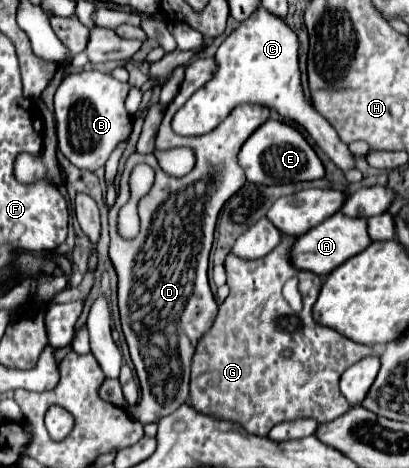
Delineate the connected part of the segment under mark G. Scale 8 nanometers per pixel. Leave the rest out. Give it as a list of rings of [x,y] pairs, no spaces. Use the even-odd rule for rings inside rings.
[[[283,238],[283,242],[267,256],[255,262],[239,262],[239,258],[227,258],[227,284],[231,288],[229,296],[219,306],[213,326],[197,342],[193,362],[191,362],[191,394],[189,406],[201,414],[211,414],[219,420],[229,420],[243,426],[249,434],[267,436],[271,426],[291,418],[315,418],[317,422],[331,422],[349,410],[347,398],[339,390],[341,374],[359,358],[373,354],[369,346],[355,344],[335,330],[319,326],[311,318],[311,306],[319,296],[323,280],[311,272],[297,272],[291,268],[289,250],[295,238]],[[297,276],[299,292],[303,296],[303,310],[293,312],[281,296],[283,284]]]

